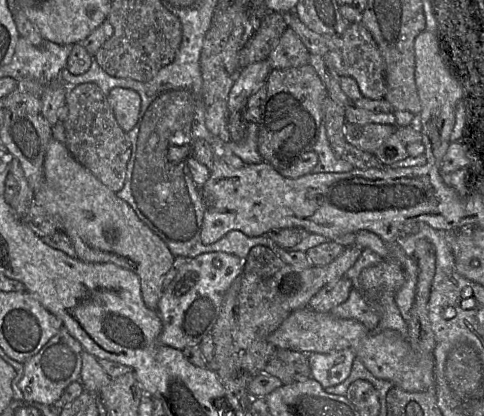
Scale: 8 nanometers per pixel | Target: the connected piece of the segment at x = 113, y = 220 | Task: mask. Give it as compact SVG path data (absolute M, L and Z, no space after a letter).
M52 139L47 147L44 163L43 163L43 171L44 171L44 180L41 187L38 190L34 191L33 201L44 208L46 212L51 215L59 224L59 231L63 231L70 238L75 251L77 253L76 257L84 262L89 263L112 263L119 267L126 268L135 272L140 279L140 288L141 295L145 305L153 310L157 310L159 299L162 295L163 284L162 278L165 273L172 266L173 260L175 256L170 252L168 246L161 240L161 238L156 235L145 223L143 223L132 207L123 199L119 198L116 192L109 189L105 186L100 180L98 180L89 170L87 170L84 166L82 166L70 153L67 146L56 139Z

